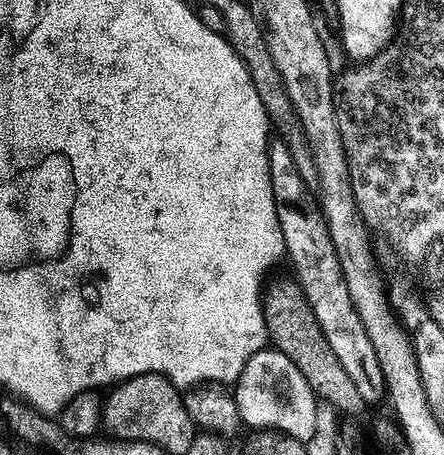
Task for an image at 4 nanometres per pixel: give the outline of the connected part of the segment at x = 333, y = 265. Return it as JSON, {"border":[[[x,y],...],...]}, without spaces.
{"border":[[[280,139],[269,142],[267,163],[271,175],[271,187],[275,195],[275,211],[279,215],[279,223],[283,231],[283,243],[287,261],[293,264],[295,280],[300,285],[306,303],[310,307],[327,343],[331,343],[331,351],[335,351],[335,359],[347,371],[361,392],[368,394],[369,385],[384,386],[385,379],[380,363],[375,355],[367,331],[357,312],[355,303],[351,301],[351,291],[347,291],[347,283],[341,266],[341,256],[337,253],[335,243],[329,234],[329,225],[321,213],[318,198],[313,196],[303,183],[302,176],[296,171],[295,162],[287,145]]]}

